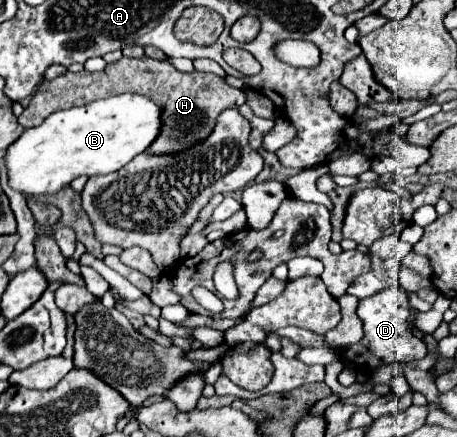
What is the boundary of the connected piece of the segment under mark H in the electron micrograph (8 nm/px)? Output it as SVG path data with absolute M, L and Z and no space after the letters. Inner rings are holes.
M121 57L117 63L107 65L99 73L65 73L51 83L41 83L39 91L31 97L29 107L19 115L19 125L37 127L43 119L55 111L69 109L75 105L87 105L97 99L121 95L121 93L139 93L159 101L163 105L163 129L159 137L149 145L145 153L165 155L191 149L199 141L205 141L215 127L215 121L223 109L239 107L245 103L245 93L225 83L225 79L213 73L179 73L169 63L157 59L127 59Z

